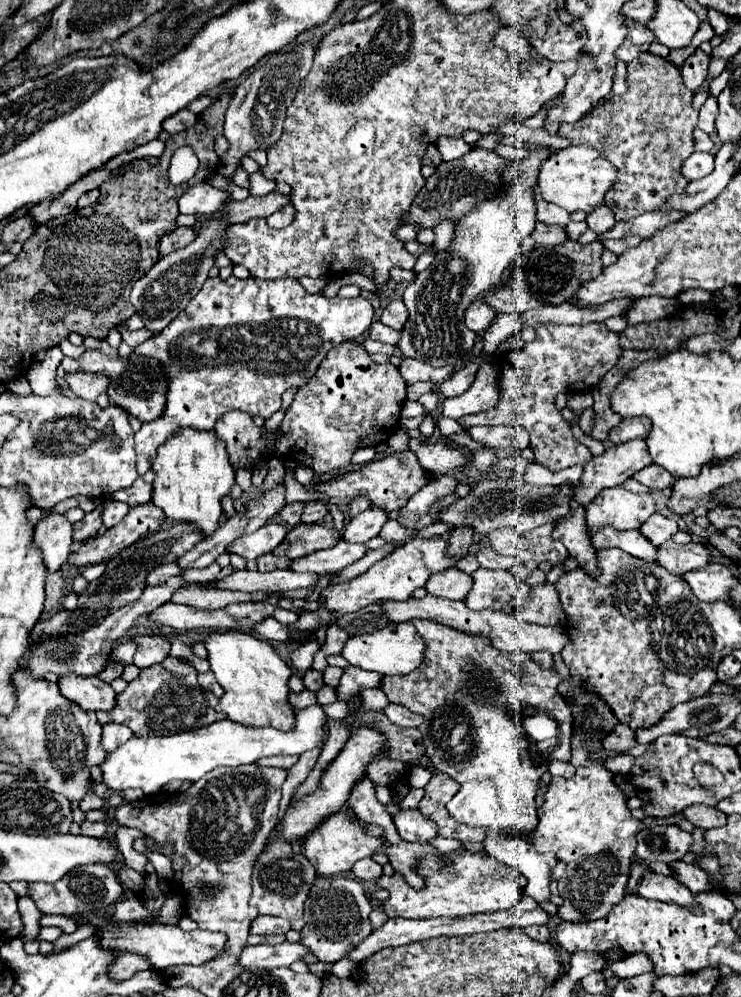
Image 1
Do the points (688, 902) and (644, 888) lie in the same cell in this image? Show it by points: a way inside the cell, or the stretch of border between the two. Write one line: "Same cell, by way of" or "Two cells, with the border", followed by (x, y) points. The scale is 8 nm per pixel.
Same cell, by way of (649, 890)

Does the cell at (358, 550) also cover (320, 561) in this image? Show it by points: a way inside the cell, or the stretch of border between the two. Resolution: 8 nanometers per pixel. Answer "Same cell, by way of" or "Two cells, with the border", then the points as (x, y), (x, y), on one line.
Same cell, by way of (325, 564)

